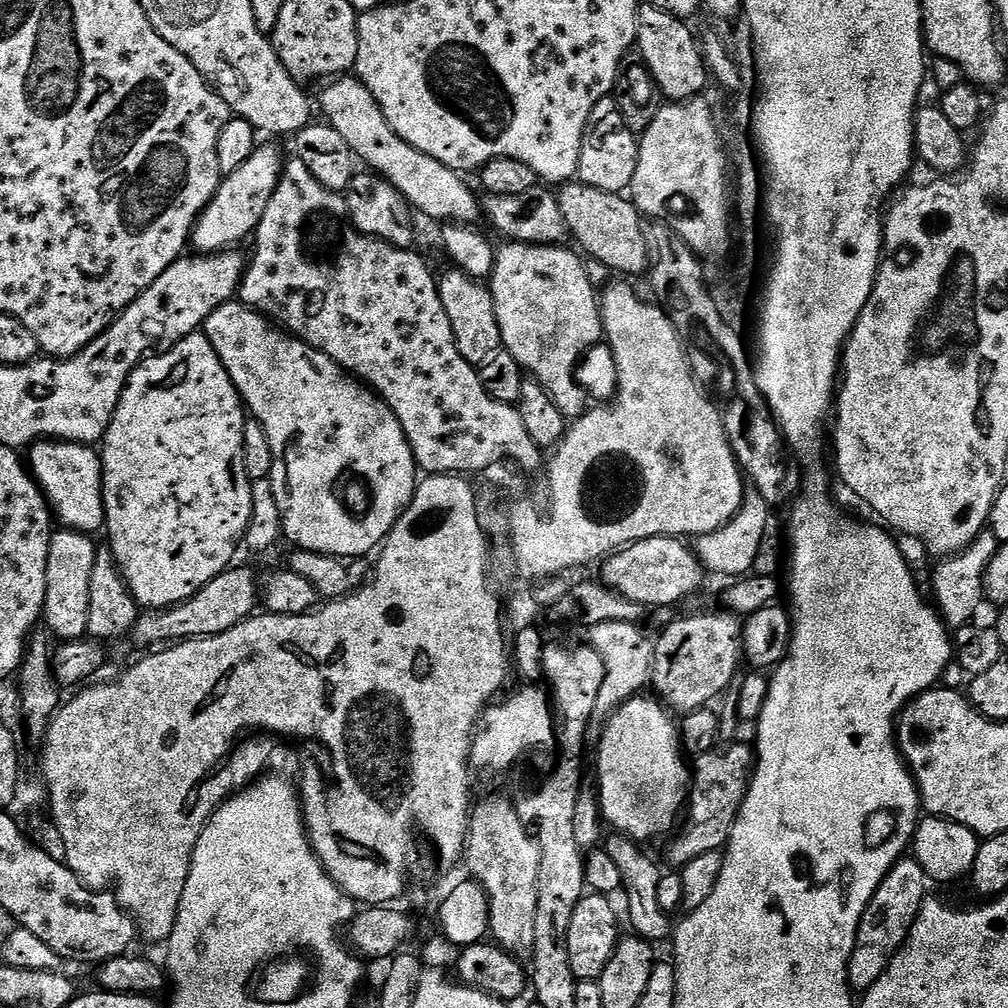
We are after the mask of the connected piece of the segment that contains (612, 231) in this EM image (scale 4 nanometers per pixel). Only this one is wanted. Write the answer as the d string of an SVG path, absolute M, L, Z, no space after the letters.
M569 182L559 189L558 199L564 225L571 239L576 239L594 259L605 264L612 272L621 272L621 277L640 276L650 268L650 244L640 229L642 217L631 199L615 192L594 190L579 182Z

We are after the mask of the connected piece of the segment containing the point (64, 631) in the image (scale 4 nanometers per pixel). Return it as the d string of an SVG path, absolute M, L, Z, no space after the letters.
M61 527L59 530L53 531L50 538L50 554L48 555L48 561L46 562L46 602L44 603L44 610L42 613L43 623L48 623L47 631L51 633L53 637L57 636L57 641L63 642L66 640L78 640L81 639L87 633L88 619L90 618L90 574L94 570L94 558L96 557L96 550L98 547L97 541L94 542L93 537L87 532L73 532L72 529Z

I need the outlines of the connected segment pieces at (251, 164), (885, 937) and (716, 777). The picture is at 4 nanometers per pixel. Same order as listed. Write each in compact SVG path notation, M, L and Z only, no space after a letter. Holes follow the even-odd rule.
M261 143L238 166L238 170L227 173L221 179L220 189L216 196L204 207L195 228L192 229L191 247L200 254L223 252L236 246L239 240L253 235L256 227L262 222L262 214L266 214L266 206L274 194L274 190L284 175L286 156L283 156L272 144ZM196 247L196 248L195 248Z
M902 858L888 871L874 898L870 898L858 926L854 954L848 967L848 982L857 993L863 994L870 986L874 986L874 982L878 982L878 978L882 978L890 966L894 954L900 952L900 947L906 942L918 918L920 907L929 895L928 887L930 881L915 858Z
M732 742L727 746L717 746L712 751L695 757L694 775L690 780L690 799L686 805L688 825L681 836L673 835L667 841L668 860L672 863L669 865L673 869L683 869L684 865L694 862L694 858L719 852L727 845L740 808L744 805L753 771L754 752L747 743Z

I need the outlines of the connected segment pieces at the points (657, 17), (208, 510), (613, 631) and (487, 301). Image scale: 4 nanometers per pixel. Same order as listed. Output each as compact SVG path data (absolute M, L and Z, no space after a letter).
M650 2L641 3L638 26L636 27L635 47L638 52L640 48L639 59L648 67L654 82L660 87L661 97L668 102L687 102L697 99L703 93L700 91L707 86L708 80L710 84L710 69L706 63L705 49L702 44L696 41L695 34L684 24L687 23L679 16L670 14L661 8L656 8Z
M193 334L182 338L167 352L149 355L140 361L140 365L128 375L128 384L124 387L122 398L116 407L114 418L108 427L108 433L102 441L102 459L104 462L104 522L108 532L107 547L111 548L116 565L124 576L133 598L144 610L173 608L184 600L189 600L206 582L218 578L218 574L233 567L236 551L248 535L248 523L252 517L252 485L254 481L246 474L244 457L244 422L246 405L240 399L240 392L234 386L226 366L222 366L220 355L203 334Z
M602 622L590 629L590 646L602 658L604 667L602 690L598 690L596 703L597 721L607 721L608 717L620 709L627 700L641 695L649 687L656 641L651 635L648 637L642 629L640 624L630 622Z
M451 271L444 277L441 275L438 280L442 306L446 306L446 318L450 318L462 358L466 358L466 362L473 366L479 366L502 348L502 334L498 330L498 314L494 310L492 289L487 283L470 278L462 271Z

